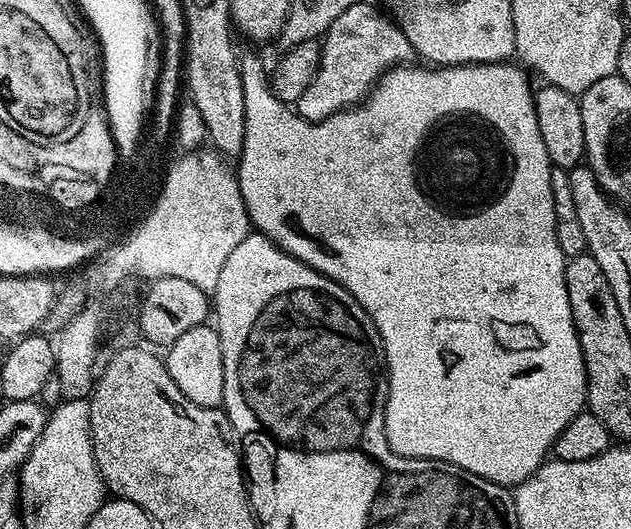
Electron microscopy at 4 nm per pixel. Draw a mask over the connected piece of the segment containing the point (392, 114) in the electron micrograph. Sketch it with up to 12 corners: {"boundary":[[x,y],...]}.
{"boundary":[[528,75],[304,120],[249,223],[385,341],[393,451],[516,486],[583,411]]}

